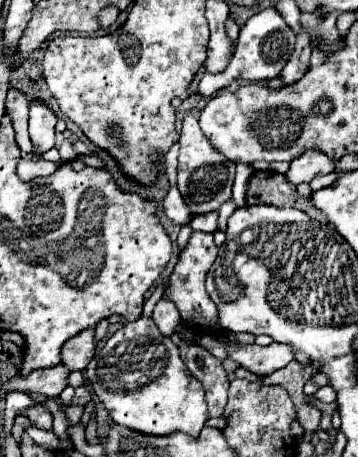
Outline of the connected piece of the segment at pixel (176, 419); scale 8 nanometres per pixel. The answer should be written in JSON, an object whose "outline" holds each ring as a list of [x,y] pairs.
{"outline":[[[152,317],[124,323],[104,347],[100,347],[86,367],[88,381],[96,397],[104,403],[114,423],[144,435],[170,435],[176,431],[198,437],[210,419],[204,389],[180,359],[178,347],[158,331]]]}

